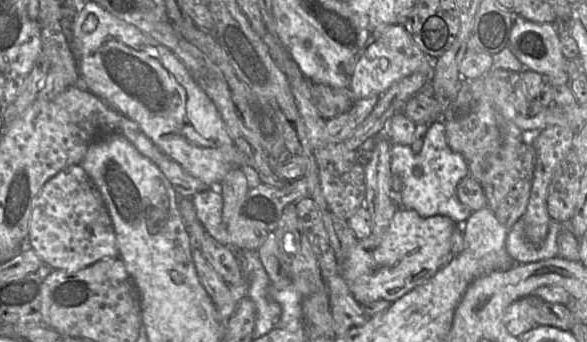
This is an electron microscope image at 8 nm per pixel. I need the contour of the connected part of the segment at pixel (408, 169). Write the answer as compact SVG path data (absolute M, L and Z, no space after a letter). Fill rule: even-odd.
M441 120L428 125L423 145L418 153L414 153L410 145L391 145L390 157L392 175L402 181L401 208L415 210L422 217L447 216L458 225L464 224L472 212L460 202L457 185L469 176L469 169L464 157L448 146L445 127ZM417 167L421 175L414 174Z

